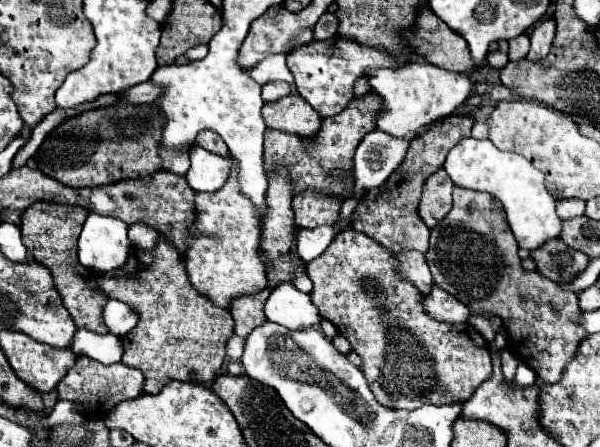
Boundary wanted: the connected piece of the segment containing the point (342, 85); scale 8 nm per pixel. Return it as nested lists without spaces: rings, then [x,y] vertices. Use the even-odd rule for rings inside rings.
[[[333,37],[327,41],[311,41],[307,45],[301,45],[293,49],[287,55],[287,67],[295,77],[299,95],[321,115],[337,115],[341,113],[348,103],[353,99],[353,81],[365,75],[367,67],[391,67],[397,69],[405,65],[403,59],[391,57],[389,53],[381,53],[377,49],[359,45],[355,41]],[[347,77],[347,79],[345,79]]]

